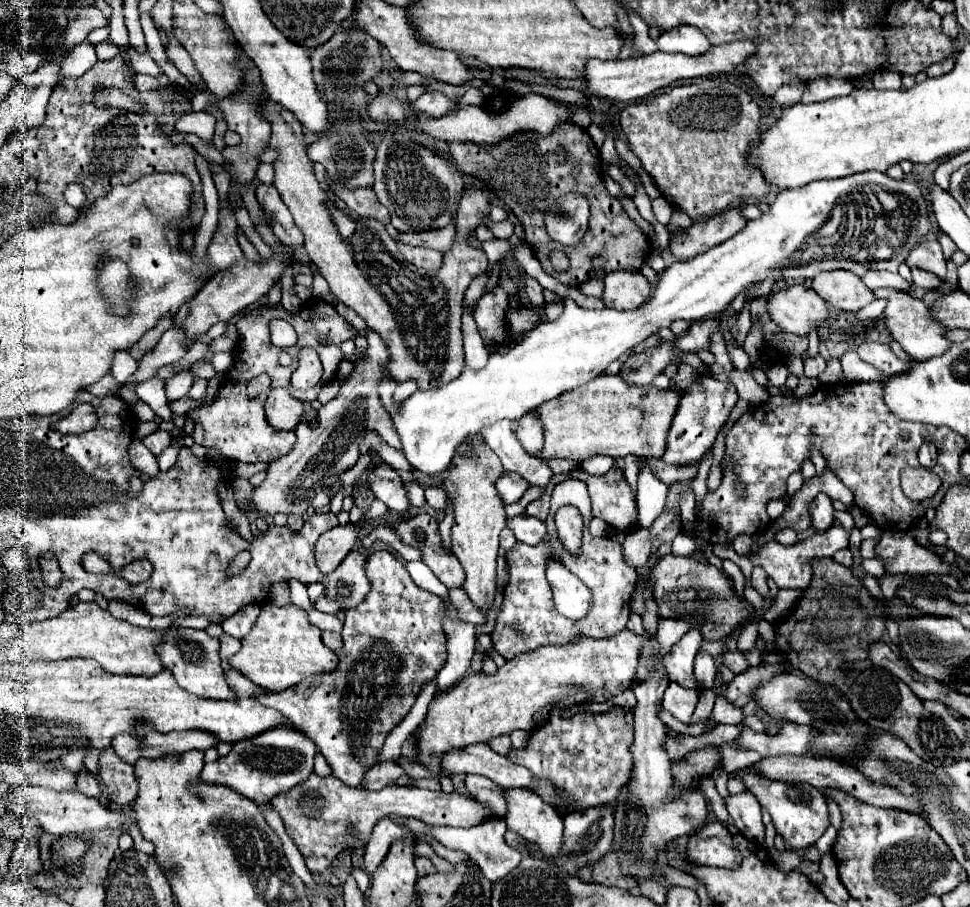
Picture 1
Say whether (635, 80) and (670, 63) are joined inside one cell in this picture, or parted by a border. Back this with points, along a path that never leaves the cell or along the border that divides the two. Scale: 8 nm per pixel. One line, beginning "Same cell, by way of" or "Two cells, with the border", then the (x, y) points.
Same cell, by way of (654, 71)

